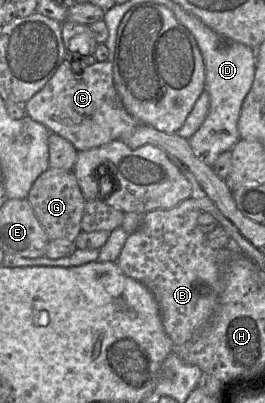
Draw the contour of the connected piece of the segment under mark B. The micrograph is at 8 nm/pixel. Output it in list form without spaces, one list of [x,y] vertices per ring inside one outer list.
[[[190,197],[171,209],[158,209],[144,214],[140,227],[138,228],[138,230],[136,230],[134,233],[128,236],[121,250],[121,253],[116,261],[117,265],[120,267],[120,269],[126,276],[139,281],[153,294],[160,309],[160,316],[162,319],[164,329],[167,335],[174,343],[175,348],[191,340],[194,333],[204,323],[206,323],[209,320],[209,318],[213,315],[213,313],[216,311],[219,296],[222,292],[222,269],[229,263],[232,257],[236,254],[236,247],[234,245],[220,249],[213,249],[207,245],[206,234],[198,228],[198,217],[201,213],[202,212],[198,203]]]

